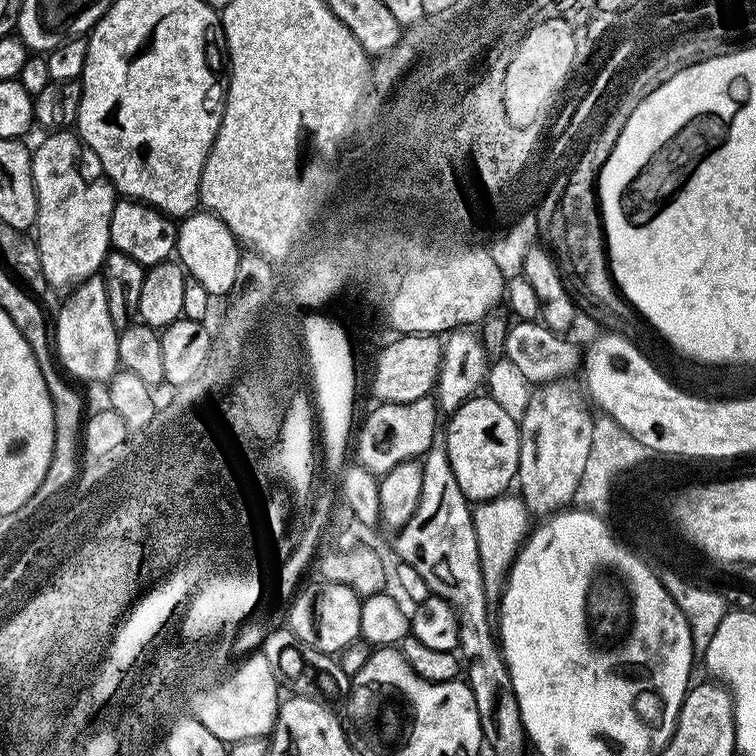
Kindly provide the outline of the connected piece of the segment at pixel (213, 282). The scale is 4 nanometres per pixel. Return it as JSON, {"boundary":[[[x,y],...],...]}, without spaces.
{"boundary":[[[197,210],[179,221],[176,229],[175,255],[179,263],[183,264],[185,273],[198,278],[198,282],[206,286],[209,296],[227,297],[231,293],[238,274],[242,248],[236,235],[212,213]]]}

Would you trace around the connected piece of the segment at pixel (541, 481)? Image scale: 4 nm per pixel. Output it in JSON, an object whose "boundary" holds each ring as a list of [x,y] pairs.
{"boundary":[[[565,378],[562,380],[555,380],[549,384],[542,384],[536,387],[533,387],[532,397],[528,399],[528,408],[523,412],[521,416],[518,417],[518,423],[520,426],[520,453],[518,454],[518,470],[516,471],[515,483],[520,484],[520,489],[518,489],[518,495],[521,500],[524,501],[524,504],[527,506],[529,513],[536,514],[536,512],[544,512],[540,514],[551,514],[557,510],[564,510],[569,507],[576,499],[576,491],[579,488],[579,480],[582,478],[583,471],[586,465],[586,458],[589,457],[590,446],[593,441],[593,421],[594,416],[587,412],[584,409],[584,400],[585,397],[582,395],[581,389],[575,388],[572,385],[573,381],[571,379]]]}

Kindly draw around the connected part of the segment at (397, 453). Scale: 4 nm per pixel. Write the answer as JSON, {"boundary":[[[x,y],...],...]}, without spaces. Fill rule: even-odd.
{"boundary":[[[431,395],[418,398],[414,402],[398,402],[397,404],[377,403],[376,409],[369,414],[359,425],[354,436],[354,454],[356,452],[355,463],[373,473],[377,478],[384,477],[390,470],[407,460],[420,460],[425,457],[431,448],[431,442],[442,424],[442,412],[437,405],[437,401]]]}

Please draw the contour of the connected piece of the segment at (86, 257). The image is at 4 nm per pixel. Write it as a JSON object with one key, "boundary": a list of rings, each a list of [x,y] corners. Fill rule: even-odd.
{"boundary":[[[75,131],[45,137],[32,152],[32,177],[38,198],[34,239],[49,289],[67,293],[103,269],[110,251],[110,214],[118,193]]]}

